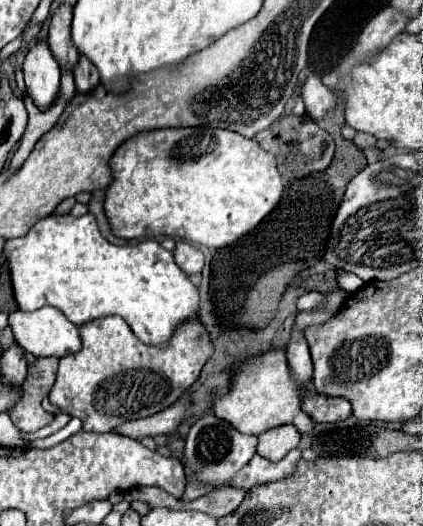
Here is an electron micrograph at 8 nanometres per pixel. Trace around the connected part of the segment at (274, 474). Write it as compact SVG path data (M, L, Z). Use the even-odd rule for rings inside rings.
M295 448L291 450L281 462L267 462L265 458L261 458L259 454L255 454L251 458L251 462L243 468L243 474L239 474L239 478L235 478L235 482L231 486L237 488L253 488L257 484L267 484L267 482L275 482L275 480L285 480L291 474L295 474L297 464L301 460L301 450Z

